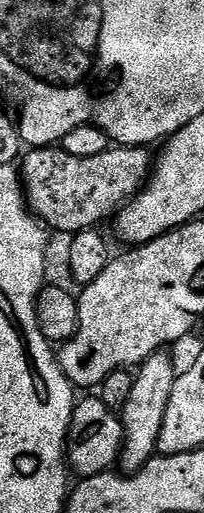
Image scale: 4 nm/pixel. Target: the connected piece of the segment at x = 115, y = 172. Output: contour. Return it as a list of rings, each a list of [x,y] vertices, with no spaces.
[[[47,146],[27,151],[20,160],[20,179],[27,205],[47,229],[73,234],[98,226],[101,220],[109,221],[118,209],[137,194],[152,171],[152,156],[142,146],[112,146],[96,158],[72,158],[61,147]]]

